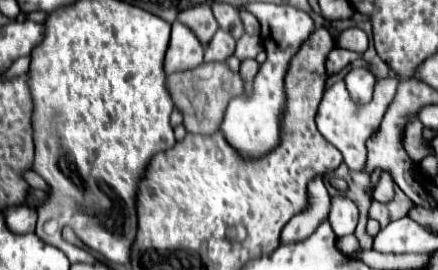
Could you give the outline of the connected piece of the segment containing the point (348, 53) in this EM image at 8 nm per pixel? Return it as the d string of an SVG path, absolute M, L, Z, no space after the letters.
M334 48L328 56L328 72L340 72L344 66L348 66L350 62L356 62L362 54L360 52L352 52L352 50L344 50L344 48Z

